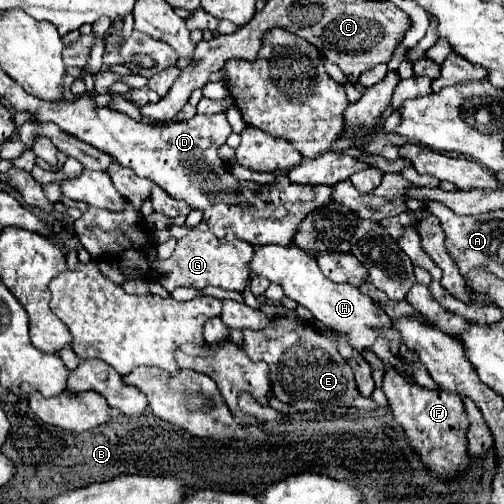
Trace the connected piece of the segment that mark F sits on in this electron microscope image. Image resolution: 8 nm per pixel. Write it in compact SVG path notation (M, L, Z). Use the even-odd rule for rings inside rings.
M387 366L383 376L383 392L389 400L395 420L405 430L409 444L421 456L423 464L437 476L453 476L467 466L467 416L461 396L445 390L429 390L409 382L395 366Z

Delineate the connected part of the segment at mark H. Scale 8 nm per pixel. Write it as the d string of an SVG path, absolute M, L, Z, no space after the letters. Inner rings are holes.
M295 244L255 246L255 254L253 254L253 260L249 262L249 270L251 270L251 276L263 276L269 282L279 284L287 298L309 308L311 314L319 322L323 322L327 328L349 334L351 346L355 350L363 352L363 350L371 348L371 344L375 342L375 336L383 334L391 342L391 352L397 354L399 344L401 344L401 336L393 328L391 318L379 308L379 304L375 300L371 300L367 294L363 294L357 286L337 284L337 282L329 280L327 276L323 276L323 272L317 266L317 260L311 258L311 254L305 252L303 248L299 248Z

